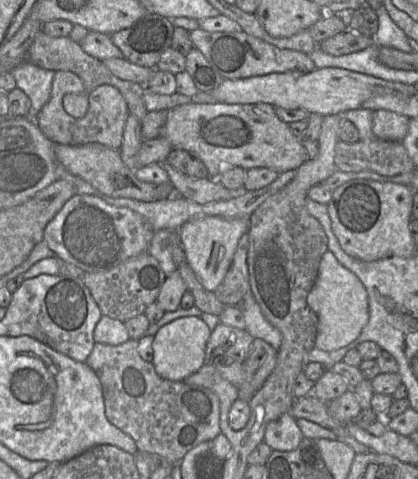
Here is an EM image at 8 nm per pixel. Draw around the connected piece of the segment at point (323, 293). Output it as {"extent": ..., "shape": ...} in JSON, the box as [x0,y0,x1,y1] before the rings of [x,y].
{"extent":[307,250,369,351],"shape":[[[328,250],[322,257],[317,280],[307,296],[309,307],[318,317],[315,347],[334,351],[358,338],[369,320],[368,293],[360,279]]]}

